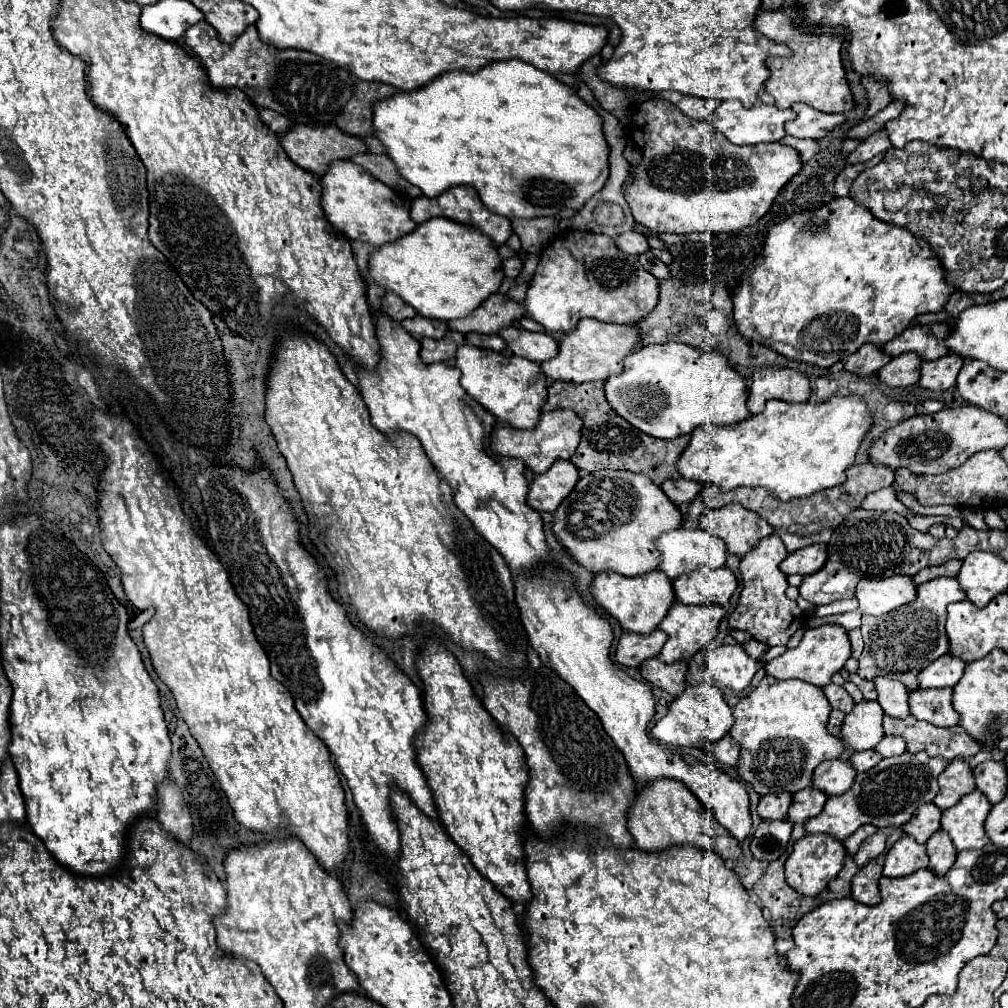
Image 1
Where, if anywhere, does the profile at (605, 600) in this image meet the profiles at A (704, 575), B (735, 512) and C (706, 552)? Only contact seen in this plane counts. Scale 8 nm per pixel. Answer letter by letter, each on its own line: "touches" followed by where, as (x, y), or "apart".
A: touches (674, 591)
B: apart
C: touches (665, 574)

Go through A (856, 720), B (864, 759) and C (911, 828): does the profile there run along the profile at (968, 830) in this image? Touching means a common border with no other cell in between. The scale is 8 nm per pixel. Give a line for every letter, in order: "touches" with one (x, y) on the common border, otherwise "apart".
A: apart
B: apart
C: touches (940, 819)

